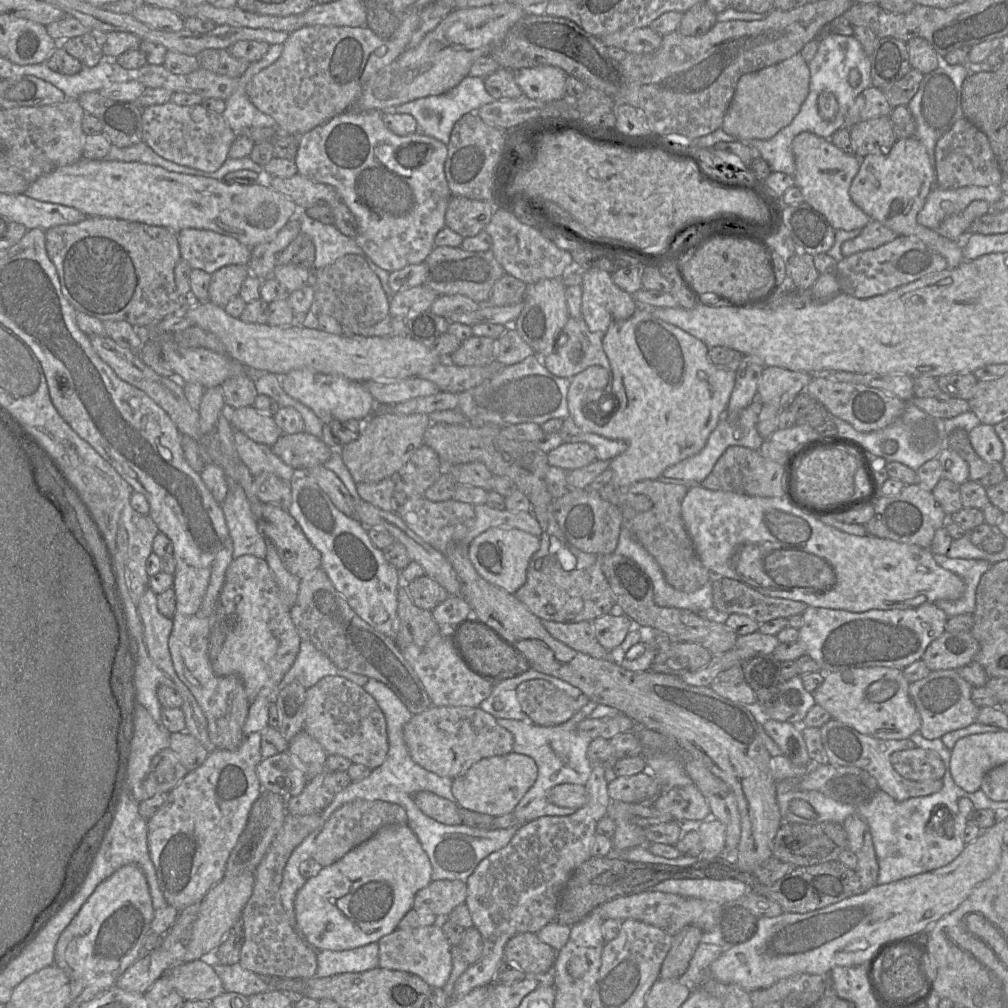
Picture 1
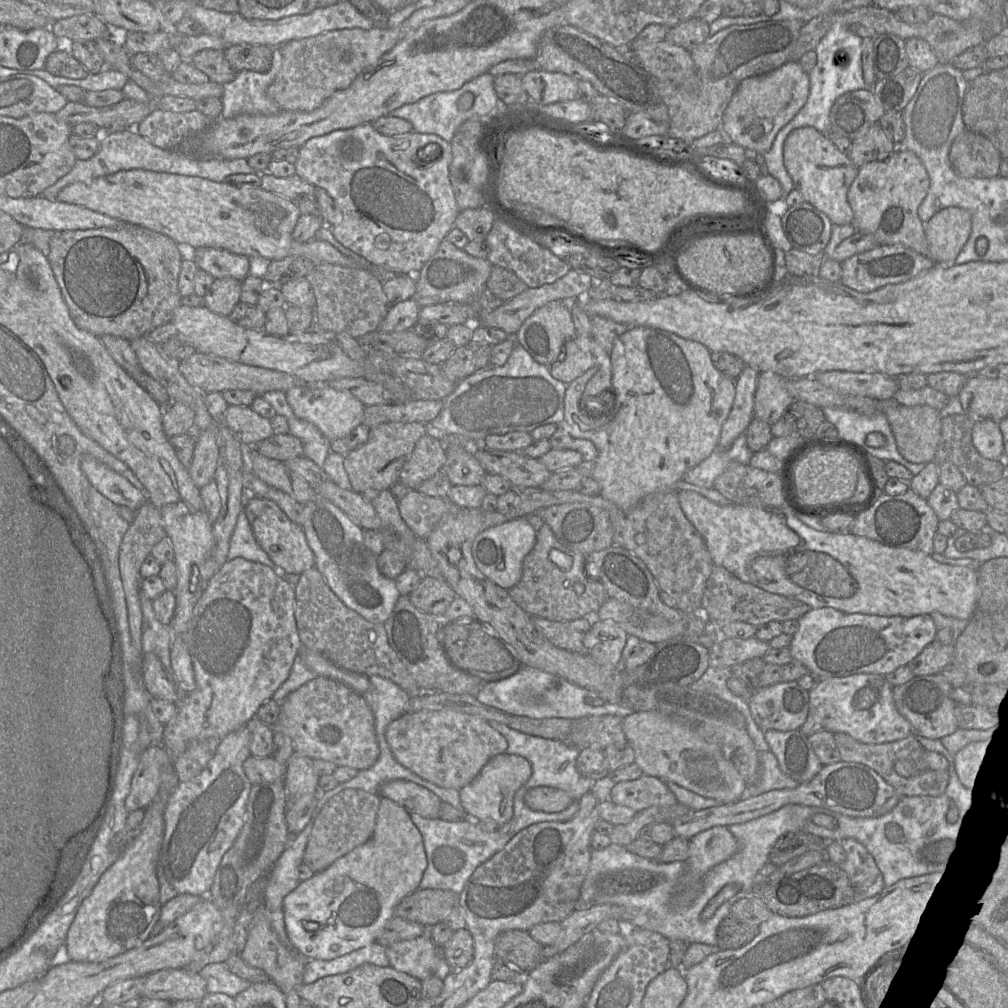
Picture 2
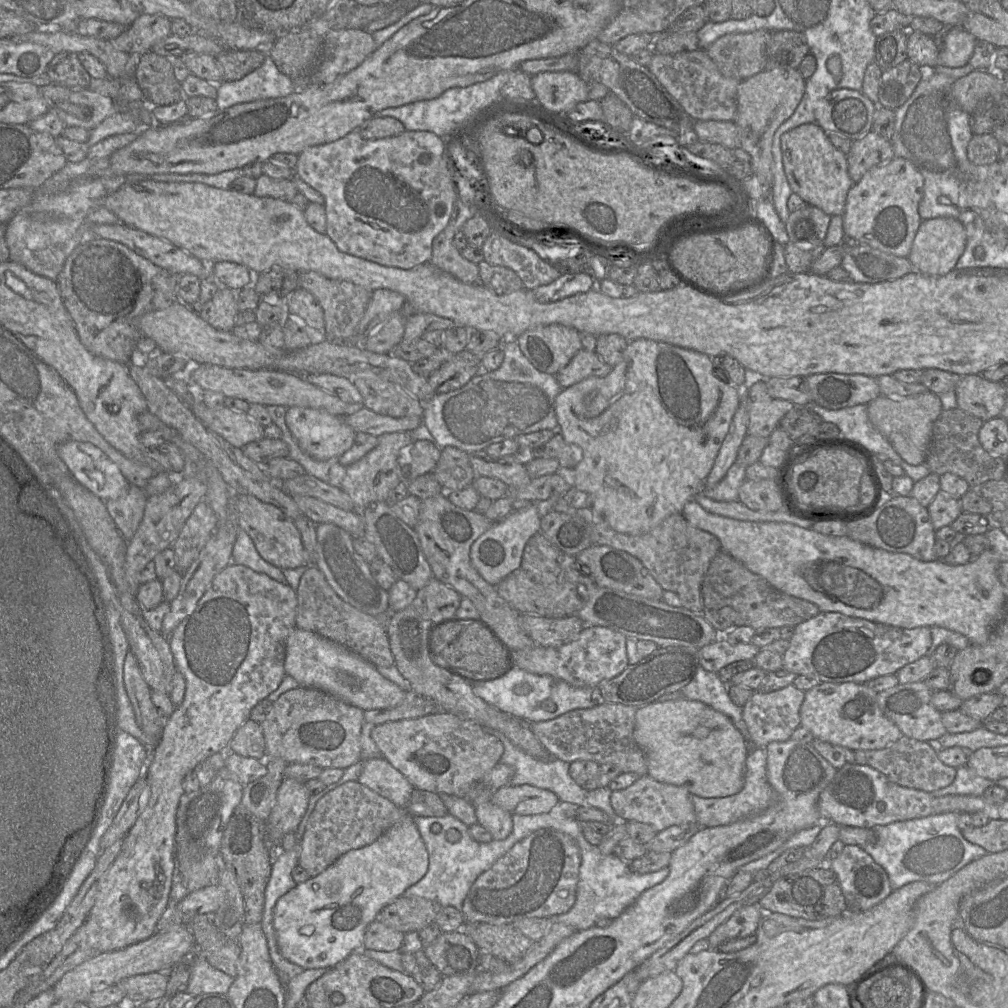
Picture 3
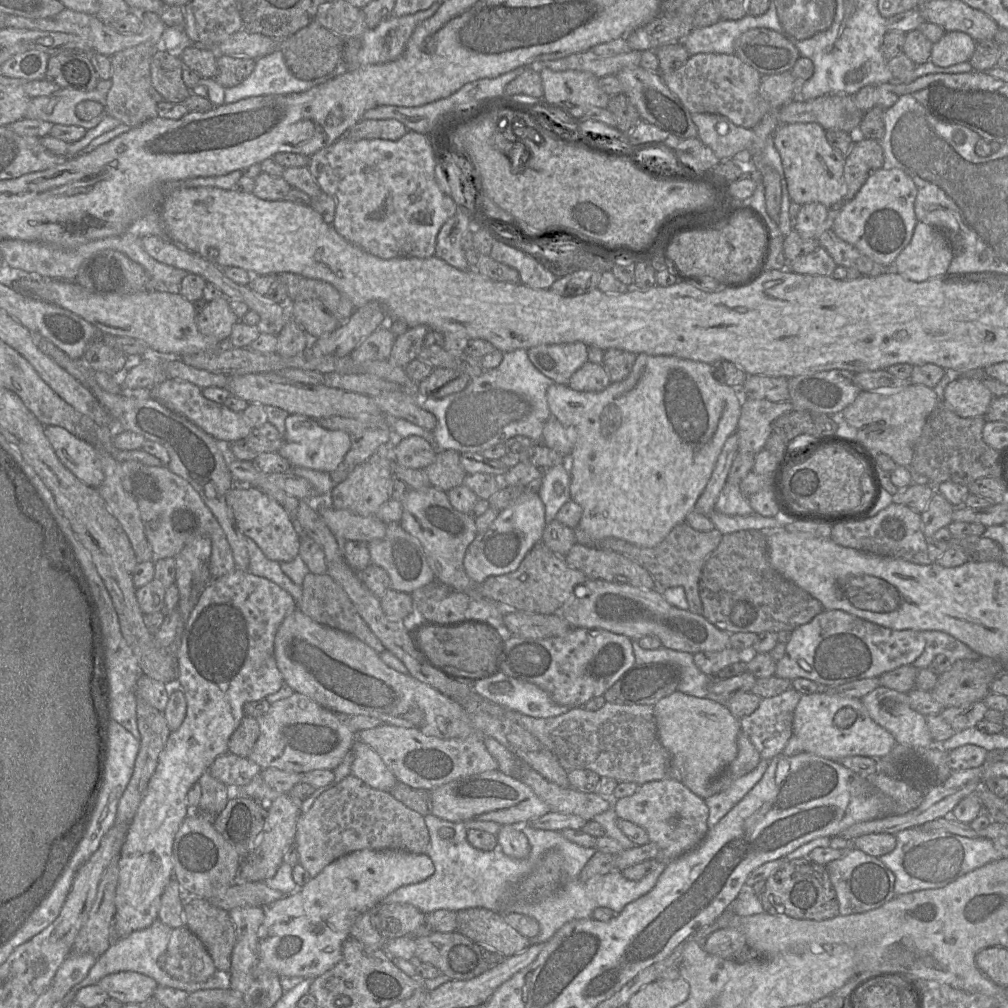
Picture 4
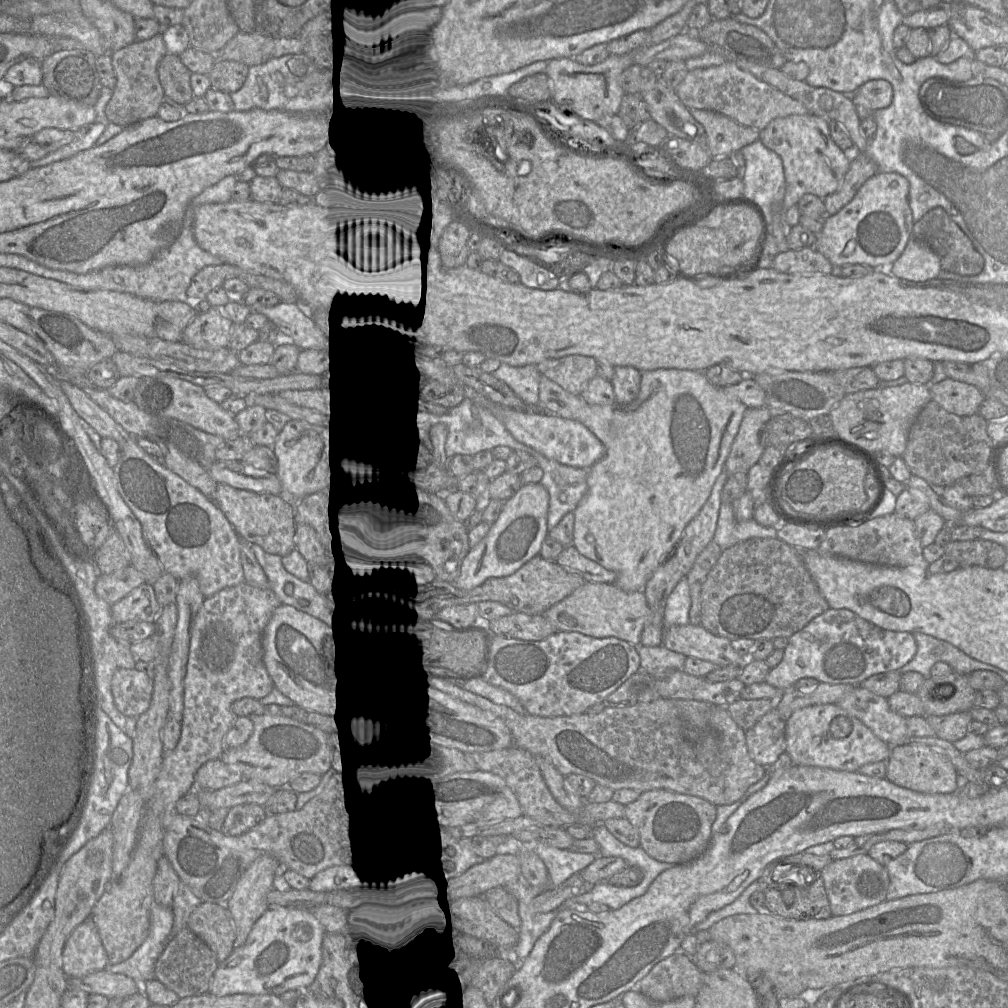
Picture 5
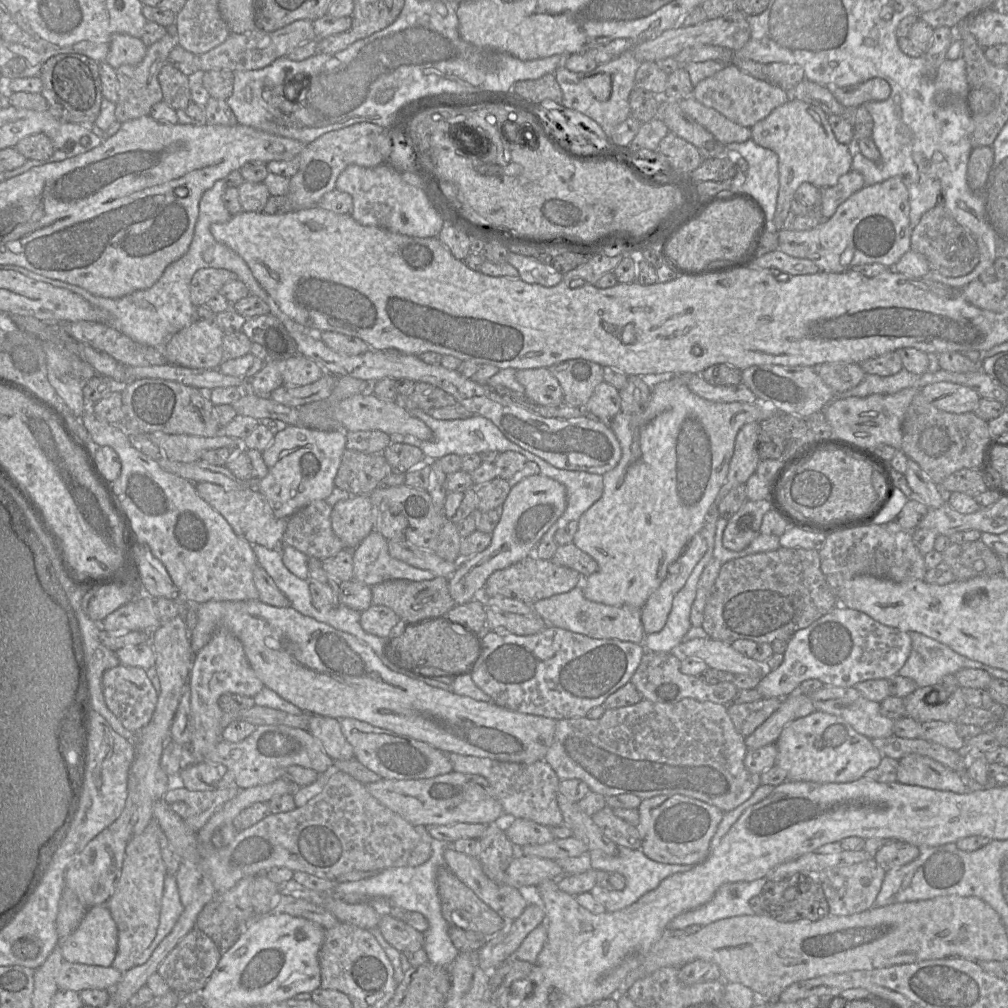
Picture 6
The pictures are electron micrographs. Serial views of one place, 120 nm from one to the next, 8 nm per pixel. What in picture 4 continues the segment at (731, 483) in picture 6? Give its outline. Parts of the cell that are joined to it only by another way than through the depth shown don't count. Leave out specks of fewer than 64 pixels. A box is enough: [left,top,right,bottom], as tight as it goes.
[738,397,794,455]

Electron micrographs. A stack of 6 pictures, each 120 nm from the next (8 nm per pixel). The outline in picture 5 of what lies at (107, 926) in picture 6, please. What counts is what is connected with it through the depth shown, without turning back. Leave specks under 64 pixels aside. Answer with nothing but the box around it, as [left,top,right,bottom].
[62,917,107,979]

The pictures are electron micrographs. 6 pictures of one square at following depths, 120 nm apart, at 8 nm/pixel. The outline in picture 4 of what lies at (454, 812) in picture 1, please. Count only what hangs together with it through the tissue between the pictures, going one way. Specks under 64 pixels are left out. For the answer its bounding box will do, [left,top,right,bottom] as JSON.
[351,739,398,792]

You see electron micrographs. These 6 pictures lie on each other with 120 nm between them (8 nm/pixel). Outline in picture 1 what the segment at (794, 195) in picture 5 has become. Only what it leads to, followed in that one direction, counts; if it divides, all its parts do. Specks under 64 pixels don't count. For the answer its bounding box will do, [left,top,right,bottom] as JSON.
[792,131,870,230]

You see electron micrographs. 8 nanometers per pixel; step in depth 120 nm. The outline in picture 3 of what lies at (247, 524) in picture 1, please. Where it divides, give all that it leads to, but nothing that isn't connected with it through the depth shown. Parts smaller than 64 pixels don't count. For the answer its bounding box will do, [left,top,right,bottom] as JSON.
[231,529,287,583]

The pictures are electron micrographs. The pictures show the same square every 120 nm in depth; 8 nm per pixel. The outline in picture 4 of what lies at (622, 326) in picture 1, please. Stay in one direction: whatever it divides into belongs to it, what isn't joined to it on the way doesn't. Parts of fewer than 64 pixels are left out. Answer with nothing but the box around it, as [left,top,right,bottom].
[547,353,743,548]

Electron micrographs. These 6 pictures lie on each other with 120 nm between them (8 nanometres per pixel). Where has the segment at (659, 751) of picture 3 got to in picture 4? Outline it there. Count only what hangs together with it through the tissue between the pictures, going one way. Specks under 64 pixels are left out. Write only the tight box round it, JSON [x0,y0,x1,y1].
[653,690,739,799]

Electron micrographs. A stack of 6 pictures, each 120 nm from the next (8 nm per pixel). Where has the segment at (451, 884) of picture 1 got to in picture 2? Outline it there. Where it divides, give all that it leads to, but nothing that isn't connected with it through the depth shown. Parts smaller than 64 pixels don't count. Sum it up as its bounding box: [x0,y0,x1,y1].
[394,889,458,927]

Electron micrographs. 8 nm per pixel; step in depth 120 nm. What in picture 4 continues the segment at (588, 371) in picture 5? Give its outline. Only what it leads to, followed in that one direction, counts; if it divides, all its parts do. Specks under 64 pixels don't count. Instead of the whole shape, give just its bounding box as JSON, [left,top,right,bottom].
[527,342,588,385]

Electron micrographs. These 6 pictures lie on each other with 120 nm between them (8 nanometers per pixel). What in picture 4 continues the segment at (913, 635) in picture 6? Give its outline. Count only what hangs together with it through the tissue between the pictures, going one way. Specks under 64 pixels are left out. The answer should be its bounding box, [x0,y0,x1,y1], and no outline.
[912,630,982,669]

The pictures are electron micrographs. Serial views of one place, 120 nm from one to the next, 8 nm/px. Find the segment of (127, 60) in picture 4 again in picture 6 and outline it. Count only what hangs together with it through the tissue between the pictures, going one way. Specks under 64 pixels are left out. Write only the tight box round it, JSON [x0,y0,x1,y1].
[115,34,178,123]

